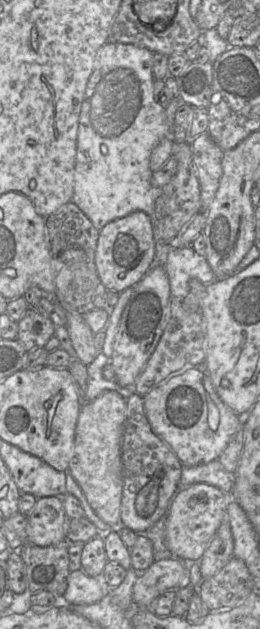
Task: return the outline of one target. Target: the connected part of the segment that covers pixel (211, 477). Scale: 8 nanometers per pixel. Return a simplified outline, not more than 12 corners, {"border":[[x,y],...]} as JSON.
{"border":[[218,460],[183,466],[178,490],[195,483],[231,497],[235,474]]}

